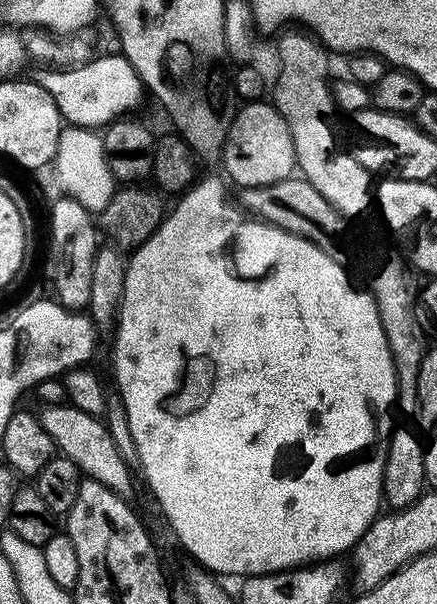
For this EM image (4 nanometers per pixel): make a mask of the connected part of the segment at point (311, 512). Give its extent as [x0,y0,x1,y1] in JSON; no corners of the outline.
[113,174,398,577]

